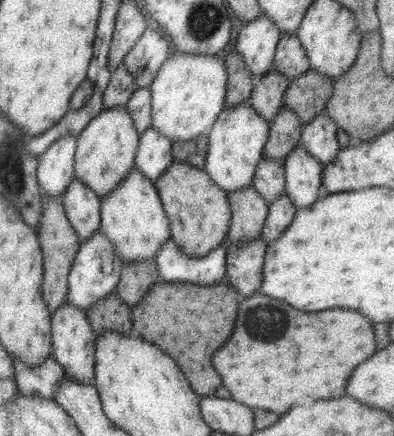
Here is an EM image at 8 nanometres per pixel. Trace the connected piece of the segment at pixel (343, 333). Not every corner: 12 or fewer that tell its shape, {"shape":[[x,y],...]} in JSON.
{"shape":[[254,292],[212,353],[230,397],[286,413],[345,395],[375,350],[348,309]]}

